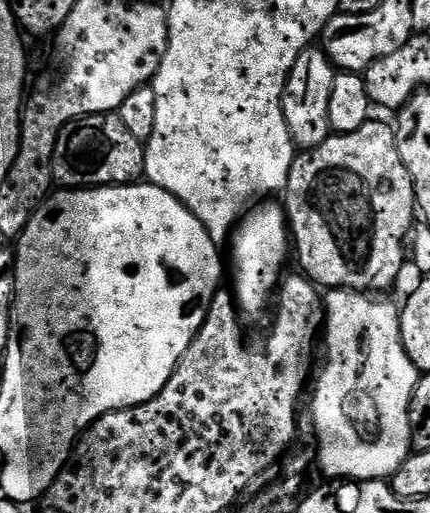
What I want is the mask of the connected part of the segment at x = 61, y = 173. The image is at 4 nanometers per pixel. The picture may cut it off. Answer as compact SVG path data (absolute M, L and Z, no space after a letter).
M117 113L105 115L89 115L83 119L64 125L58 134L54 150L54 182L66 189L85 189L88 187L112 187L137 183L143 178L146 170L146 149L132 133L128 133L124 121L120 121Z

